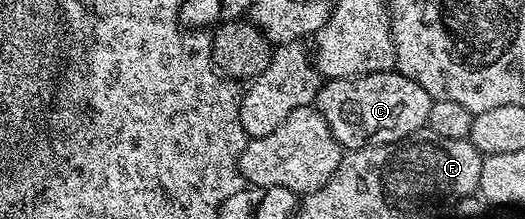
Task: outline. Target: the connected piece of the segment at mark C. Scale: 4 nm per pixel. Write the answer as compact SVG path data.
M379 70L376 74L359 74L357 78L332 78L329 79L318 90L316 109L322 115L323 120L330 124L330 131L334 137L342 140L345 134L355 130L362 134L361 141L366 144L377 144L387 140L399 142L410 134L417 134L428 123L428 112L430 111L431 97L420 84L416 84L410 78L394 70Z

